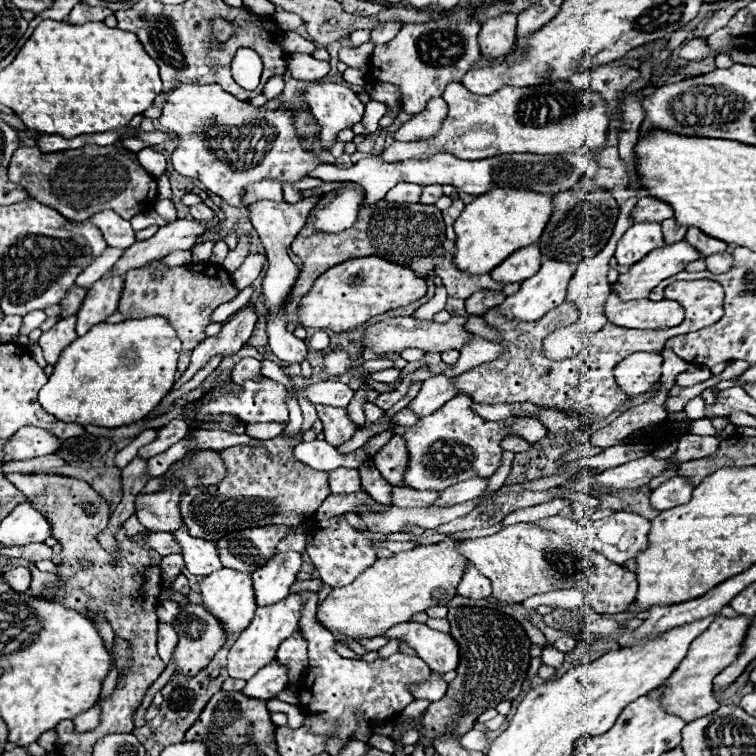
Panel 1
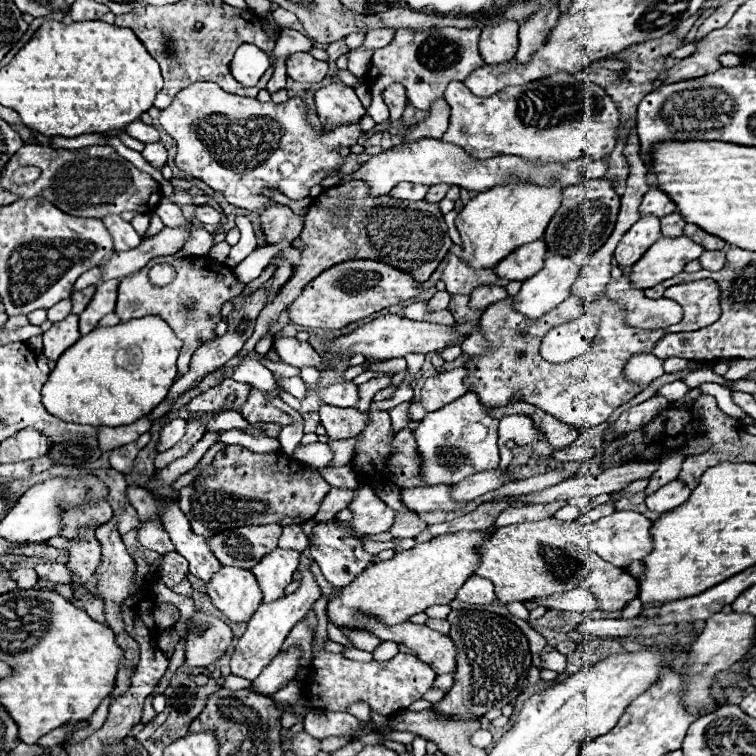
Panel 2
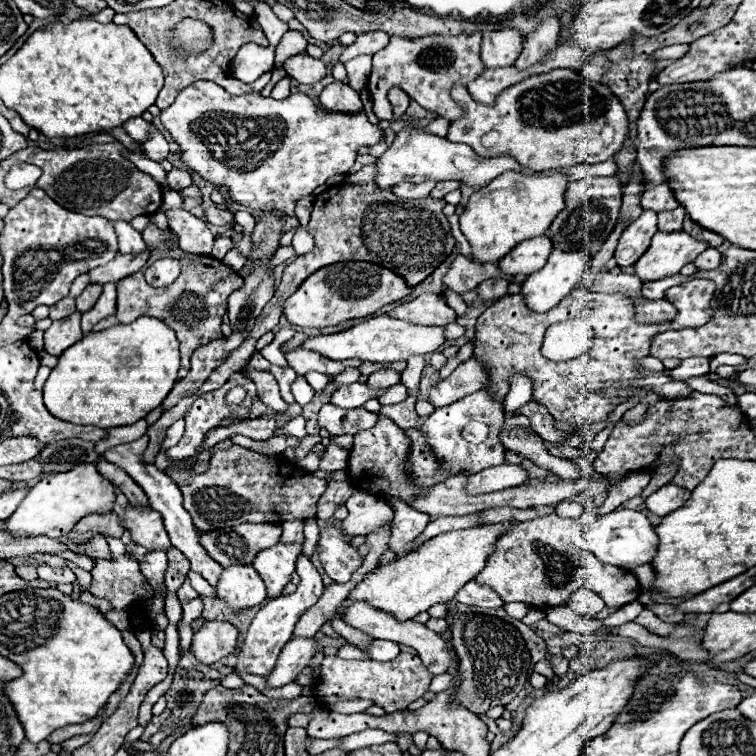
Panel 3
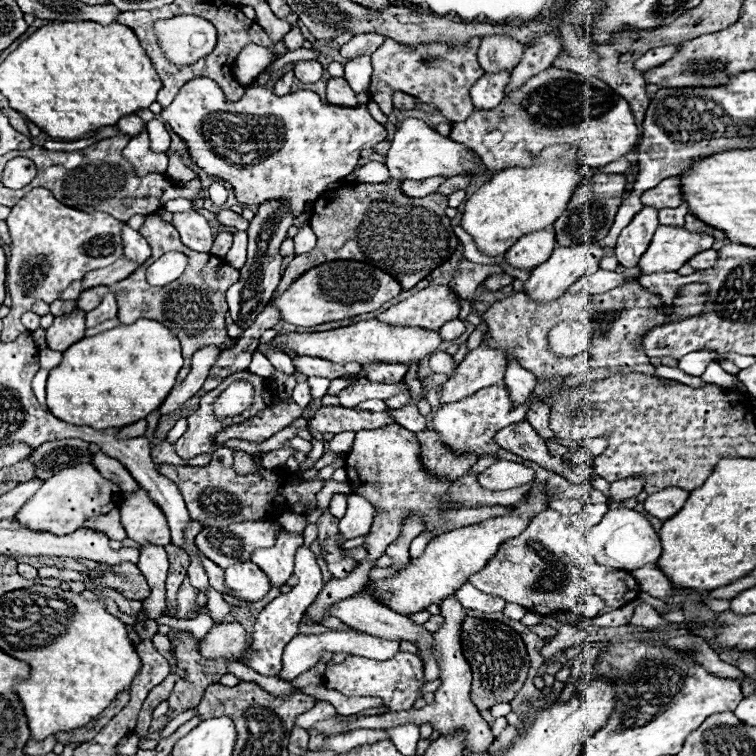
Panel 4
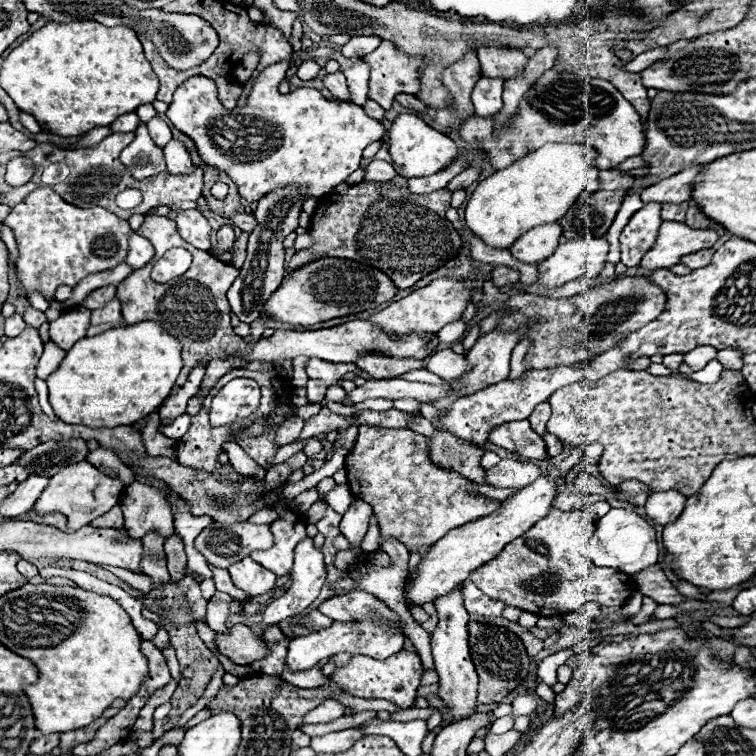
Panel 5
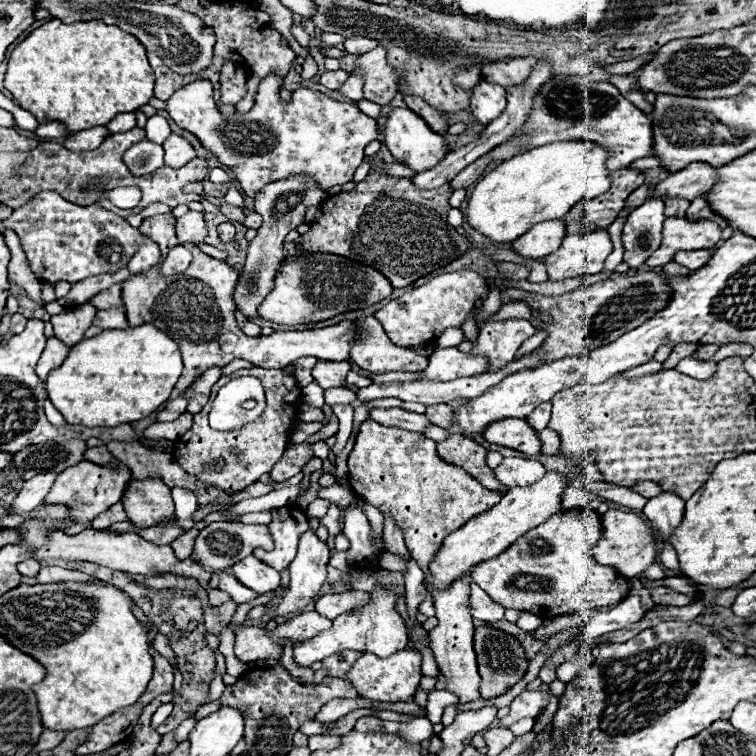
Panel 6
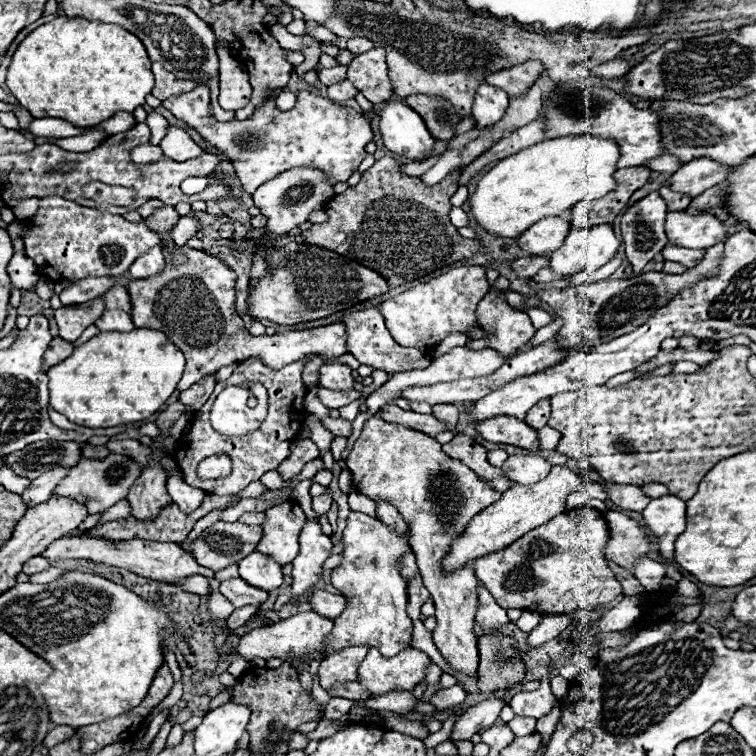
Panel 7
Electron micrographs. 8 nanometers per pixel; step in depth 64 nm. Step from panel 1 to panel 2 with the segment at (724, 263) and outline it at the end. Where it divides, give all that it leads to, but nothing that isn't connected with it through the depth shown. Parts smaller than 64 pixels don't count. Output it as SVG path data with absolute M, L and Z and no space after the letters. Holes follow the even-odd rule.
M706 250L700 258L698 258L700 266L704 270L710 270L710 272L716 272L724 266L726 262L726 256L724 256L724 250Z

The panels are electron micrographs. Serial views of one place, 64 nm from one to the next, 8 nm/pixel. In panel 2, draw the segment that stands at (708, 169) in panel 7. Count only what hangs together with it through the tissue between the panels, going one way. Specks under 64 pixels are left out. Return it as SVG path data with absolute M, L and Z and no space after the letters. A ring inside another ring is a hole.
M652 186L650 192L646 192L644 198L642 198L640 212L642 212L642 216L654 214L654 216L660 218L660 216L666 216L670 212L676 212L676 204L658 186Z

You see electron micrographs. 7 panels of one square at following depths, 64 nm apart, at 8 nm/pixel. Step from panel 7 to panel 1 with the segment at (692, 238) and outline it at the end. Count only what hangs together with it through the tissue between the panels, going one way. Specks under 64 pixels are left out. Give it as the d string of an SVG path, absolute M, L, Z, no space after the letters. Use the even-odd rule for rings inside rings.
M686 240L664 244L662 248L648 252L640 262L636 262L628 274L620 274L618 284L614 284L616 292L624 302L648 298L648 294L662 280L676 276L690 262L700 258L702 254L690 244L686 244Z

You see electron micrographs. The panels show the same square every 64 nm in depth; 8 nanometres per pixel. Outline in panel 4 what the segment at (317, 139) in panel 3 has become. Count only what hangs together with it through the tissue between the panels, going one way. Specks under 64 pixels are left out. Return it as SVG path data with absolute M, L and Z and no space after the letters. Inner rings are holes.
M303 47L284 54L262 72L270 76L266 84L248 86L238 102L226 102L214 80L192 78L160 116L188 144L192 160L206 174L232 184L238 202L258 206L266 200L282 198L300 216L306 202L314 202L328 186L354 172L364 148L386 140L386 128L368 114L366 106L334 106L322 102L312 90L298 90L286 96L274 94L274 72L280 72L288 62L312 60L320 54L317 49Z

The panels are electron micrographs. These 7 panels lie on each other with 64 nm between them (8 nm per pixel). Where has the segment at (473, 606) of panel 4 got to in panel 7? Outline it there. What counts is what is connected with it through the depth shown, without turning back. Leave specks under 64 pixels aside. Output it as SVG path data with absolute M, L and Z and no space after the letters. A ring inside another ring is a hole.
M478 588L478 612L476 612L476 628L482 632L498 632L510 624L506 610L496 604L496 600L486 592L486 588Z

